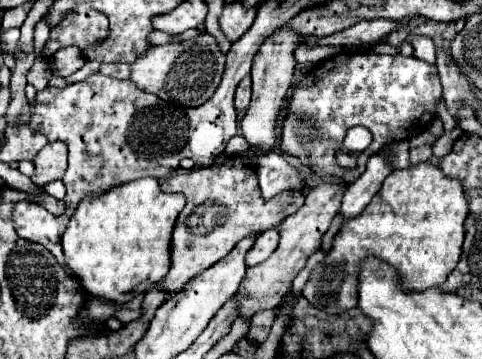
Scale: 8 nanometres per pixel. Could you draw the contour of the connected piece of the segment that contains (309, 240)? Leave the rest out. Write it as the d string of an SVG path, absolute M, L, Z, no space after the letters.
M320 184L320 186L312 188L310 194L306 194L304 206L296 214L288 216L278 226L278 232L280 232L278 248L262 264L248 268L244 280L242 280L240 288L238 288L238 294L236 294L236 304L238 304L238 314L236 316L238 318L250 320L256 312L276 308L284 300L286 292L292 286L292 280L304 268L306 258L320 248L324 232L328 230L332 218L340 212L344 190L346 188L342 184Z

